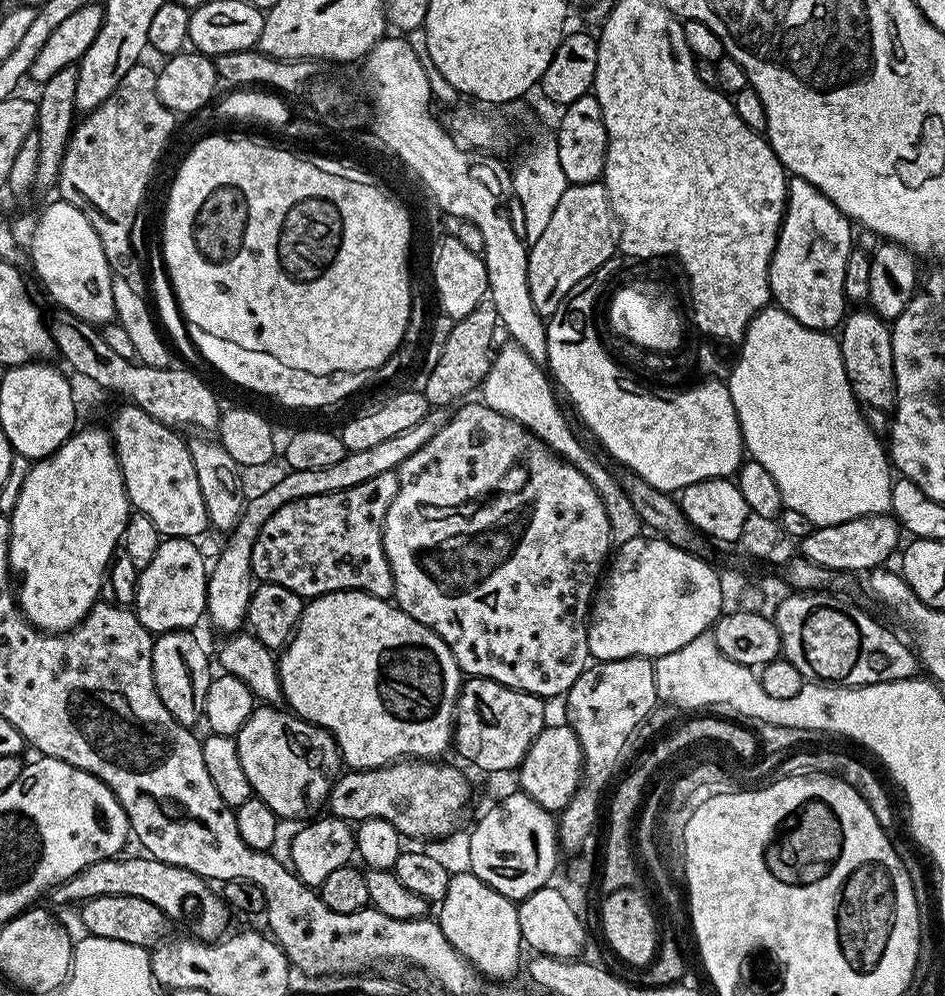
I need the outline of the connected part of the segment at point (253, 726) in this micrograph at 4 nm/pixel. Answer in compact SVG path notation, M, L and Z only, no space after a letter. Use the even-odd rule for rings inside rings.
M256 706L237 734L236 745L255 799L266 802L275 816L303 821L325 807L342 768L336 740L325 728L280 706Z

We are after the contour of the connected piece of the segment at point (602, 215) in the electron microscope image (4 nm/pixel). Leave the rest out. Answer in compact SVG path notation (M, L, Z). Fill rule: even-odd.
M603 183L569 184L546 230L528 250L528 281L534 310L545 318L553 316L570 290L592 276L602 262L613 259L617 248L612 207Z

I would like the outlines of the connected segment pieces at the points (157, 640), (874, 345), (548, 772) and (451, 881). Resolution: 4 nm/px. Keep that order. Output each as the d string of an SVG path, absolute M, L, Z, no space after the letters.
M187 629L159 633L153 639L151 652L151 672L162 704L166 710L170 710L176 723L191 728L201 721L206 691L214 678L213 673L210 673L208 656L194 635L193 631Z
M852 310L842 321L838 339L852 393L861 406L866 406L863 409L864 419L873 432L883 433L889 427L890 413L896 403L892 329L882 317L871 310Z
M567 722L549 723L538 734L538 738L534 738L530 750L526 750L526 758L518 769L520 775L518 788L531 800L538 802L538 806L542 806L550 813L559 814L580 787L583 771L584 755L572 725Z
M463 870L457 874L449 875L446 894L443 900L439 901L440 916L438 923L442 934L446 934L446 942L458 950L458 954L463 960L468 961L481 977L489 976L492 980L508 980L516 971L521 971L522 960L520 964L520 948L522 941L520 938L520 923L518 922L518 904L517 901L506 898L498 894L482 878L478 878L471 870Z

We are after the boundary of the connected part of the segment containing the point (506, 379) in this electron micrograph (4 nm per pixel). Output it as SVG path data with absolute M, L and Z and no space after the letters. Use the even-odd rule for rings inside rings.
M504 342L501 348L499 345L492 362L492 368L484 379L482 385L483 392L482 403L487 408L498 410L503 416L523 425L527 431L533 432L553 452L557 452L565 460L569 460L579 472L586 474L586 478L594 486L598 498L602 498L602 506L606 506L606 518L610 518L610 534L612 535L613 545L619 546L631 540L641 539L642 532L640 532L640 528L642 529L642 521L640 515L634 510L634 502L630 502L630 498L626 494L623 485L608 473L607 468L600 461L596 460L595 456L584 446L583 442L576 437L575 432L568 425L567 418L564 417L563 410L560 409L561 401L558 399L557 389L554 387L549 373L541 365L536 364L534 358L530 358L530 354L526 354L526 350L522 350L522 346L511 342Z

